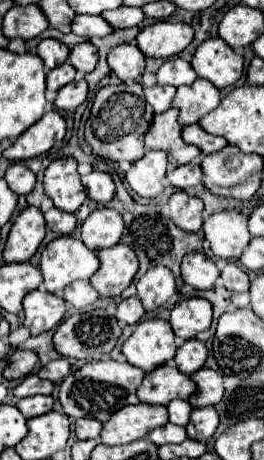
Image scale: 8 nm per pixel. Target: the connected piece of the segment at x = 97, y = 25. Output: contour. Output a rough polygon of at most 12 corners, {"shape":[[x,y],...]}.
{"shape":[[75,16],[77,36],[103,38],[113,28],[101,16]]}

